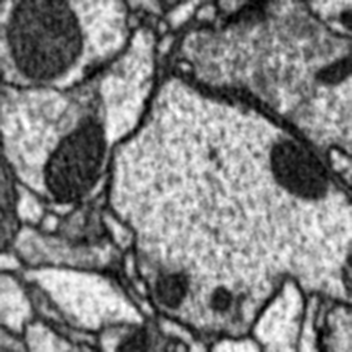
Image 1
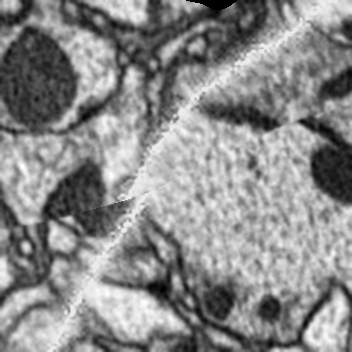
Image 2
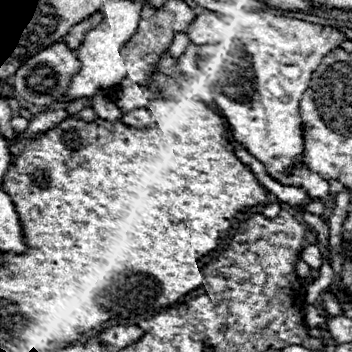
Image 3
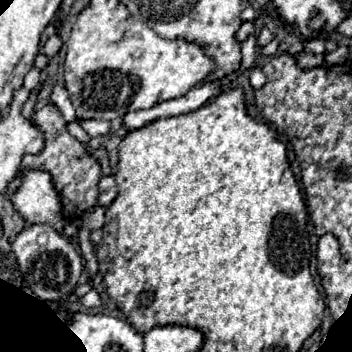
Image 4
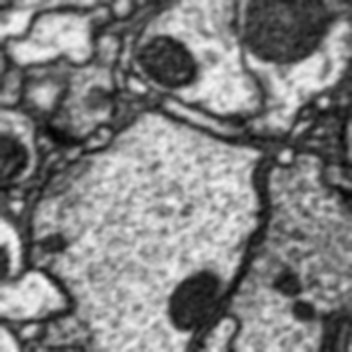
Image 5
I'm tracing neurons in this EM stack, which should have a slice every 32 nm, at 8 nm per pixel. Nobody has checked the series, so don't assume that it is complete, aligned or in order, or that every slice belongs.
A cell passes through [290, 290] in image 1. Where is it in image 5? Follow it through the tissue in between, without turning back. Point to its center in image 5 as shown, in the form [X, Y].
[33, 296]

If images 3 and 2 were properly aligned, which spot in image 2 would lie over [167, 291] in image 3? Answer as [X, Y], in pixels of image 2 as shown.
[320, 147]

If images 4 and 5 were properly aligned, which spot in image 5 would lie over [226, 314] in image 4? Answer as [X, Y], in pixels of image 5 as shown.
[105, 309]

